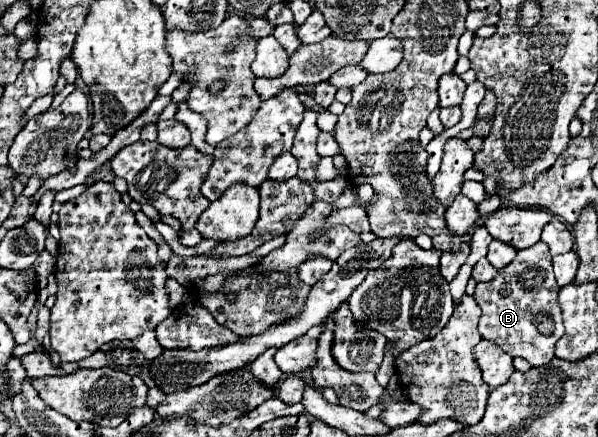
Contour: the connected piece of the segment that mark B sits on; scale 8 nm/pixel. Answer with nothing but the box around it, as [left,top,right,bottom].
[475,242,563,366]

